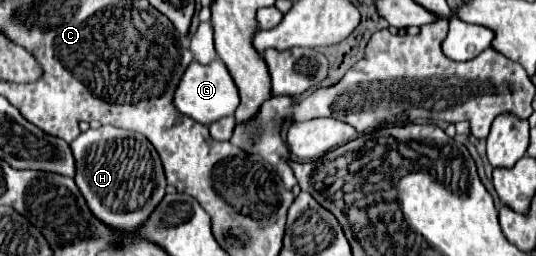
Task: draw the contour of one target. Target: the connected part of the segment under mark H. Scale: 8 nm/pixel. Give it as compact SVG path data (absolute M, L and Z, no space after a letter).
M101 126L81 132L71 144L77 160L75 182L89 202L91 212L105 224L121 230L133 230L153 212L165 196L165 174L157 150L137 132Z

